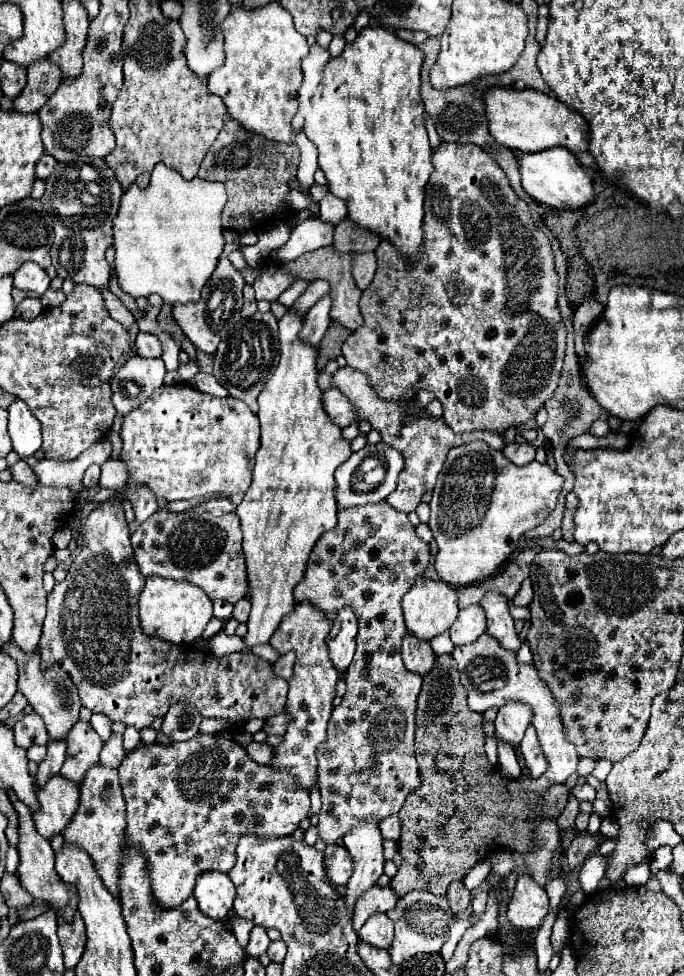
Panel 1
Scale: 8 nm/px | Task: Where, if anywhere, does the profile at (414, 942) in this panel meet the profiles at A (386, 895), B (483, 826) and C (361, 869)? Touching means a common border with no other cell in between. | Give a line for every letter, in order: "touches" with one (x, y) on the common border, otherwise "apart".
A: touches (394, 906)
B: touches (422, 890)
C: apart

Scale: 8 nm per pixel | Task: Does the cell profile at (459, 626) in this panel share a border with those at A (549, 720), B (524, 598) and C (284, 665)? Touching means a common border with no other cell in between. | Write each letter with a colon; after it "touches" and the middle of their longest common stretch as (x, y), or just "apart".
A: touches (471, 641)
B: apart
C: apart

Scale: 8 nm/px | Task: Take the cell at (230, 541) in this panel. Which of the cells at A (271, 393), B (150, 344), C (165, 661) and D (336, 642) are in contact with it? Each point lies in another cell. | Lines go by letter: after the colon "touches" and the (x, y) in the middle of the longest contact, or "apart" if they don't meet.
A: touches (242, 550)
B: apart
C: touches (133, 555)
D: apart

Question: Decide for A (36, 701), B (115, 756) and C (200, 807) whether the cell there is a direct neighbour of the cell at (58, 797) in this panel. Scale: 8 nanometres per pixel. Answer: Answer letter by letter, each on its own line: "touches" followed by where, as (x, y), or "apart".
A: apart
B: apart
C: apart

